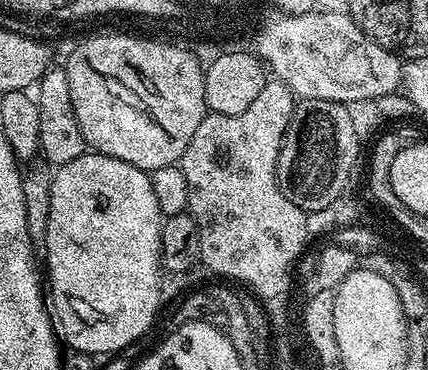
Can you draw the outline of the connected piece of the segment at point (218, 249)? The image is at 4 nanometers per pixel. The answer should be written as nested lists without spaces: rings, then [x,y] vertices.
[[[269,79],[262,86],[262,94],[258,94],[258,98],[254,98],[254,103],[251,104],[247,110],[242,110],[242,114],[218,114],[217,112],[209,112],[208,115],[204,117],[202,126],[198,126],[198,130],[194,130],[194,138],[190,138],[190,146],[186,146],[186,150],[182,154],[179,162],[182,174],[186,174],[188,212],[196,219],[196,225],[200,231],[200,256],[204,260],[208,260],[208,266],[218,269],[217,277],[223,278],[225,281],[235,282],[237,285],[243,286],[252,292],[257,289],[271,292],[273,288],[286,284],[286,269],[289,268],[292,257],[304,255],[306,252],[304,243],[308,240],[309,213],[302,211],[298,206],[294,206],[294,202],[290,202],[290,198],[286,198],[286,194],[282,194],[280,183],[276,181],[278,154],[280,153],[284,135],[288,129],[288,123],[292,117],[293,107],[294,95],[291,89],[280,79]]]

